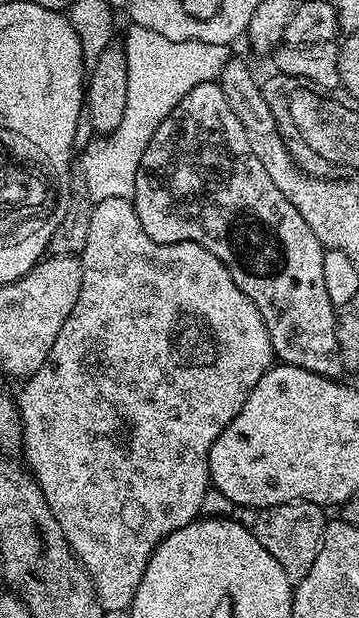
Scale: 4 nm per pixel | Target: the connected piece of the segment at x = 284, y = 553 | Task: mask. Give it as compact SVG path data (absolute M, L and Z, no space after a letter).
M284 502L258 509L256 514L257 519L251 522L251 529L259 544L279 560L290 582L302 582L307 572L311 572L311 564L315 564L315 556L321 547L327 525L326 511L314 502Z

